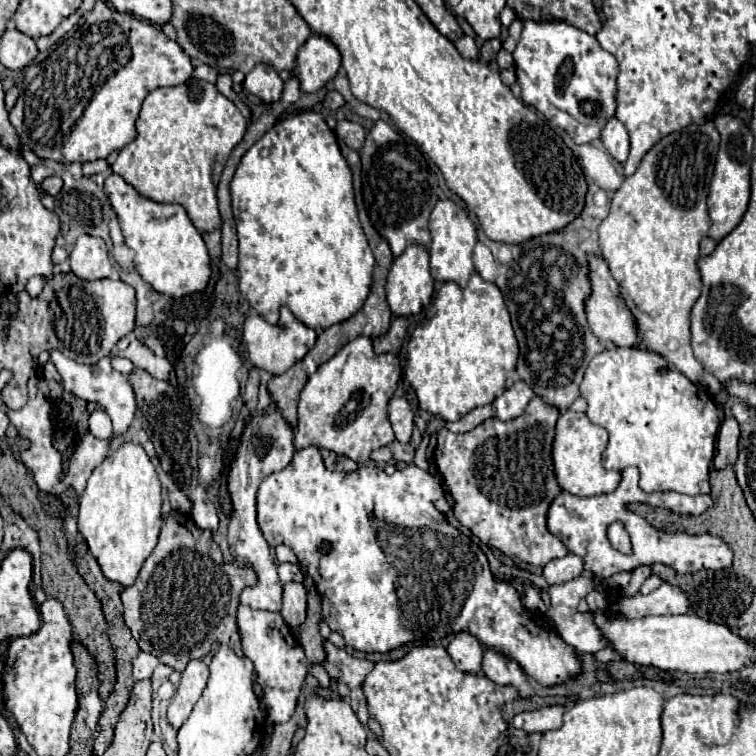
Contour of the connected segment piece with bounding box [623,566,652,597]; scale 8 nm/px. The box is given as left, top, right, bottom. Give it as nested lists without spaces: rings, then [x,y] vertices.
[[[639,566],[633,570],[630,582],[623,590],[623,595],[627,597],[635,595],[639,591],[643,582],[651,575],[651,573],[650,566]]]

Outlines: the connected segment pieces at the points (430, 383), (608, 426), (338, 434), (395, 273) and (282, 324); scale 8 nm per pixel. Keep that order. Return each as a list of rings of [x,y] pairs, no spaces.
[[[477,272],[471,276],[467,288],[459,288],[455,282],[445,282],[435,298],[431,308],[425,314],[425,322],[417,326],[407,344],[407,364],[404,377],[417,394],[419,406],[443,420],[459,420],[471,410],[491,404],[507,386],[509,374],[515,370],[519,356],[517,338],[513,334],[509,310],[505,306],[503,294],[493,282],[483,280]]]
[[[615,346],[603,350],[587,366],[585,378],[581,382],[581,396],[589,404],[589,420],[609,432],[609,444],[603,452],[603,466],[607,470],[621,472],[629,466],[637,466],[641,472],[639,486],[645,492],[675,490],[691,496],[709,492],[709,468],[715,454],[715,436],[719,432],[717,406],[709,394],[705,398],[701,390],[663,356],[639,348]]]
[[[357,336],[347,342],[331,360],[323,362],[317,372],[309,376],[301,392],[295,448],[317,446],[365,464],[373,450],[395,440],[387,420],[387,402],[397,390],[399,378],[401,364],[395,354],[377,354],[369,336]]]
[[[411,244],[391,264],[387,276],[387,302],[393,314],[417,314],[433,296],[433,278],[429,272],[429,252],[421,244]]]
[[[281,306],[277,324],[269,324],[259,314],[249,314],[243,324],[243,340],[247,344],[247,356],[253,366],[267,370],[271,374],[279,374],[279,372],[285,372],[287,368],[291,368],[291,364],[295,364],[297,360],[301,360],[307,354],[307,350],[317,340],[317,332],[313,328],[305,326],[289,308]]]

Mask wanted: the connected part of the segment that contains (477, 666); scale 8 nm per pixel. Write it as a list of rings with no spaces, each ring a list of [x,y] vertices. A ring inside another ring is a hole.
[[[457,632],[453,634],[447,652],[463,672],[481,672],[481,660],[483,660],[483,644],[469,632]]]

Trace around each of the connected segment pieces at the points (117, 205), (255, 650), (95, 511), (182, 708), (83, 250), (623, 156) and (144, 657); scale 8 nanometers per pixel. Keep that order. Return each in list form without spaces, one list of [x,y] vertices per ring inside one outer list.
[[[117,174],[105,180],[105,192],[117,212],[125,244],[135,252],[133,268],[155,292],[181,298],[205,290],[211,276],[209,252],[201,234],[179,204],[157,204],[147,200]]]
[[[239,604],[237,624],[243,640],[243,652],[255,664],[257,684],[263,688],[260,702],[267,710],[267,720],[273,724],[287,722],[295,710],[299,690],[307,676],[307,658],[301,644],[291,634],[291,628],[285,624],[281,612],[263,612],[253,610],[247,604]]]
[[[123,442],[99,464],[85,492],[79,496],[79,532],[103,574],[123,586],[131,586],[157,544],[161,528],[161,484],[143,446]]]
[[[191,660],[187,668],[181,672],[181,684],[167,710],[167,720],[175,730],[179,730],[181,724],[189,718],[193,706],[197,704],[201,692],[207,686],[207,678],[209,678],[209,668],[205,666],[203,660]]]
[[[83,234],[75,242],[75,248],[69,256],[69,264],[73,274],[83,280],[99,280],[113,276],[113,264],[109,260],[105,242],[89,234]]]
[[[611,118],[607,122],[607,126],[603,128],[601,142],[603,142],[607,152],[617,162],[623,164],[627,160],[627,154],[629,154],[629,134],[627,134],[627,128],[617,118]]]
[[[141,652],[141,654],[133,660],[133,678],[135,678],[135,680],[151,678],[157,666],[159,666],[159,660],[157,660],[153,654]]]

